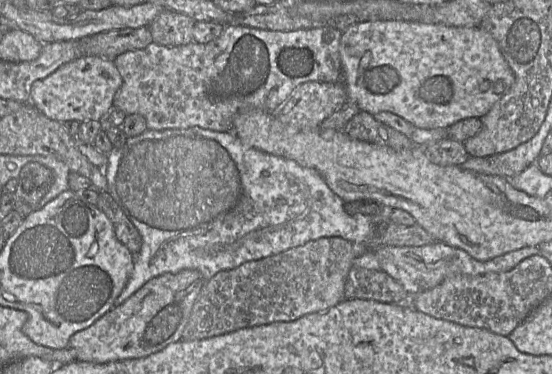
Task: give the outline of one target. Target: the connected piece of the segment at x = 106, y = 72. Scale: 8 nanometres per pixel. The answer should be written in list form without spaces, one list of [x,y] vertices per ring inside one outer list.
[[[82,56],[80,58],[74,59],[72,61],[69,61],[63,65],[61,65],[57,70],[55,70],[52,74],[48,75],[47,77],[36,80],[32,86],[31,86],[31,92],[30,92],[30,102],[47,118],[59,121],[61,123],[64,123],[65,121],[71,121],[76,120],[78,122],[85,122],[85,121],[98,121],[101,119],[103,115],[106,113],[109,113],[109,111],[114,107],[114,97],[119,90],[119,88],[122,85],[122,77],[116,68],[113,60],[105,59],[100,56]]]

